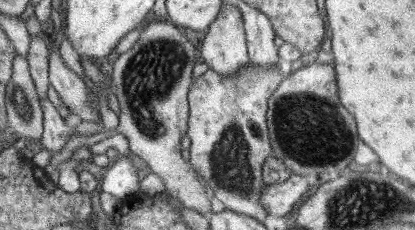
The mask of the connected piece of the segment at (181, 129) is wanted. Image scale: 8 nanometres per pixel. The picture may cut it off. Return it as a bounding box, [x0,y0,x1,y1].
[110,18,213,213]

